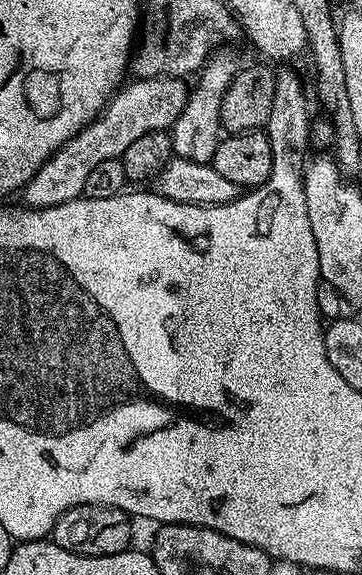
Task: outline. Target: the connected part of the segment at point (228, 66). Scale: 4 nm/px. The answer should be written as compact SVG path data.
M224 46L222 48L215 49L207 61L203 63L202 68L199 69L197 73L197 79L199 79L199 81L196 82L195 88L193 84L193 91L188 97L185 110L181 110L181 114L177 118L177 122L169 130L172 137L174 137L176 141L181 142L178 145L177 152L182 159L192 160L193 162L201 162L202 164L210 164L213 154L217 154L217 146L219 145L219 141L225 132L223 123L221 122L221 110L219 107L225 98L225 94L229 90L231 77L239 71L240 67L240 61L235 61L235 52L231 49L231 46Z

